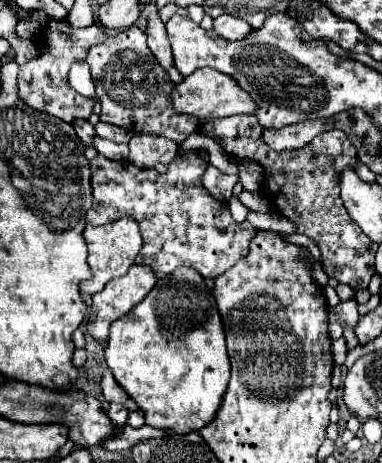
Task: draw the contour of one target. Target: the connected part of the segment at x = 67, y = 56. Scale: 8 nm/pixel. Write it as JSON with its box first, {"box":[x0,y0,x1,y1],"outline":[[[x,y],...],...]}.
{"box":[18,18,106,122],"outline":[[[48,18],[42,36],[44,36],[44,44],[38,48],[38,56],[20,68],[18,74],[20,100],[34,110],[52,114],[66,122],[72,122],[76,118],[88,120],[88,116],[92,114],[92,100],[80,96],[68,84],[68,70],[76,60],[84,62],[88,48],[92,44],[100,44],[102,40],[106,40],[106,32],[102,32],[102,28],[98,28],[96,24],[88,28],[72,28],[66,20]]]}

